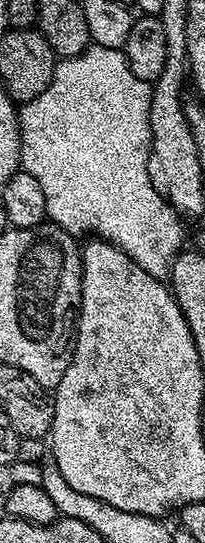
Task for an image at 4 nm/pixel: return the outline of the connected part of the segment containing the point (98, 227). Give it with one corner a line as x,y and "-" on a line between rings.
91,44
81,54
60,59
55,65
53,78
49,82
49,86
45,86
45,90
41,90
41,94
37,98
33,98
28,104
24,104
18,109
17,139
21,142
21,150
17,153
17,160
21,165
22,171
33,174
33,178
37,178
37,182
45,194
47,220
50,223
57,224
66,232
72,234
91,232
87,234
94,234
100,240
108,240
125,254
129,254
129,258
133,258
133,262
137,262
137,266
141,266
141,270
145,270
145,274
153,274
153,278
163,280
170,277
171,263
174,262
175,257
179,255
184,247
184,221
179,213
166,200
161,198
161,194
157,194
157,190
149,178
149,154
151,153
150,101
151,84
146,80
137,78
137,74
133,74
133,70
129,70
129,62
122,50
106,48
100,44

